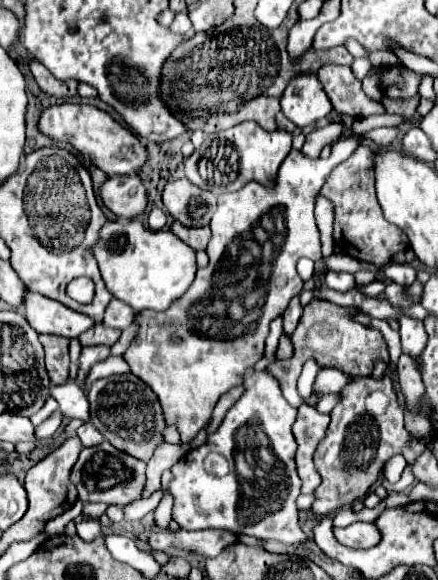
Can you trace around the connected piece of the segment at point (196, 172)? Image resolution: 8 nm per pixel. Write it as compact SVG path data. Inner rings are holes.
M246 121L238 127L230 127L222 133L210 135L206 139L206 143L186 159L186 177L194 185L198 185L202 189L210 189L216 195L228 193L228 191L238 191L248 181L256 181L264 187L270 187L270 185L274 185L278 167L290 149L292 149L290 133L286 133L286 131L268 133L262 127L258 127L256 123ZM232 143L234 143L234 151L238 151L238 163L234 163L234 159L232 159Z

